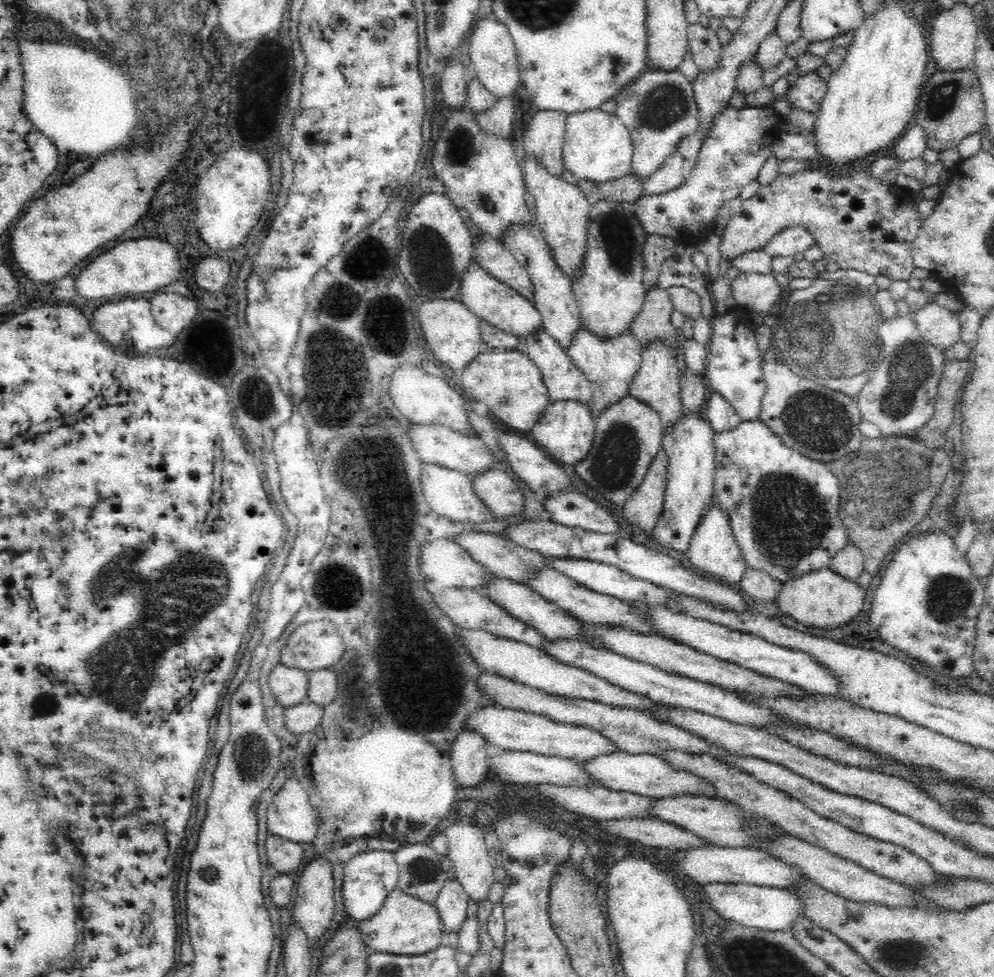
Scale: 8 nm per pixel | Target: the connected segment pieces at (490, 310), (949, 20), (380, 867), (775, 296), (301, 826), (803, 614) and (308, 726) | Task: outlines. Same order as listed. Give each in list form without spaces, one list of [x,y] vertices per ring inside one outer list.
[[[475,261],[468,268],[468,272],[464,274],[460,294],[462,295],[462,303],[478,317],[478,320],[484,320],[494,328],[511,334],[518,340],[544,330],[540,311],[534,306],[534,303],[518,293],[517,290],[490,276]]]
[[[956,3],[952,8],[943,9],[933,18],[930,36],[928,36],[928,54],[944,72],[958,72],[971,68],[975,55],[977,24],[972,8],[965,4]]]
[[[372,850],[356,854],[343,868],[341,900],[352,921],[362,921],[376,914],[392,890],[397,889],[399,871],[393,852]]]
[[[736,267],[730,268],[728,271],[729,278],[732,279],[730,282],[730,294],[736,302],[736,306],[740,309],[747,309],[758,314],[771,314],[774,311],[774,306],[778,304],[780,296],[783,294],[782,288],[774,280],[771,273],[758,274],[755,272],[741,273]]]
[[[290,778],[267,806],[266,826],[269,835],[298,844],[316,836],[317,813],[296,778]]]
[[[824,568],[782,583],[782,590],[776,596],[775,605],[778,606],[780,614],[790,618],[792,622],[802,624],[802,627],[814,630],[842,630],[860,614],[862,604],[866,600],[864,592],[855,581],[846,580],[829,568]]]
[[[307,701],[285,708],[283,712],[285,727],[294,736],[312,731],[320,724],[322,717],[322,706],[314,706]]]

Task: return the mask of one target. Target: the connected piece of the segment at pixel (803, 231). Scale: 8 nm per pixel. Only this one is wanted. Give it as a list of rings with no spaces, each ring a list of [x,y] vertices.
[[[804,225],[789,226],[775,234],[764,246],[770,256],[793,256],[816,244],[812,231]]]

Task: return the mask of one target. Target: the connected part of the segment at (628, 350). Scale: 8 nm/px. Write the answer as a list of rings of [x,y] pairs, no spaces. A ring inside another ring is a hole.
[[[580,328],[576,340],[572,340],[567,355],[571,358],[573,365],[579,372],[588,379],[593,393],[592,402],[588,409],[592,414],[594,423],[612,406],[618,405],[626,396],[634,381],[639,374],[642,364],[642,348],[639,342],[629,334],[629,331],[618,336],[616,340],[603,340],[589,333],[590,330]]]

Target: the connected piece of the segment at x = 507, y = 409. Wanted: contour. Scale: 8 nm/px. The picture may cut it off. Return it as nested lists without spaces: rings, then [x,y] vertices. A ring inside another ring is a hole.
[[[492,348],[480,353],[460,375],[464,394],[490,408],[491,416],[504,429],[532,430],[547,408],[548,392],[540,371],[517,349]]]

